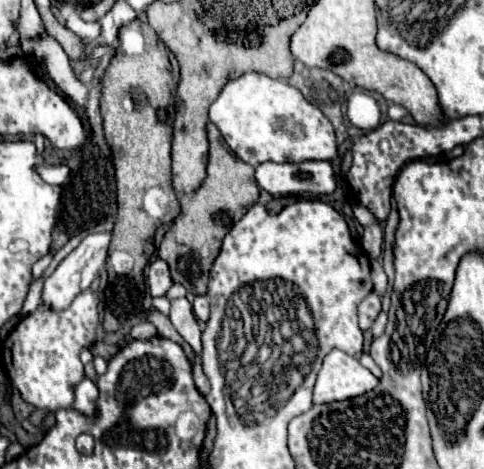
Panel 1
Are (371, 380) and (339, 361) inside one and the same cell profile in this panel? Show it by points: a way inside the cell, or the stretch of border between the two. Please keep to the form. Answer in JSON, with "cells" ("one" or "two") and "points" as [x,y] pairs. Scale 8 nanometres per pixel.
{"cells":"one","points":[[359,378]]}

